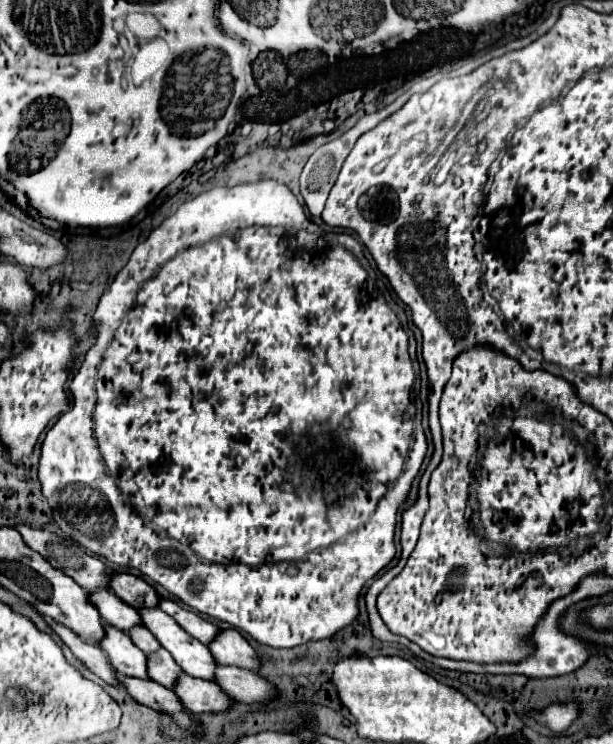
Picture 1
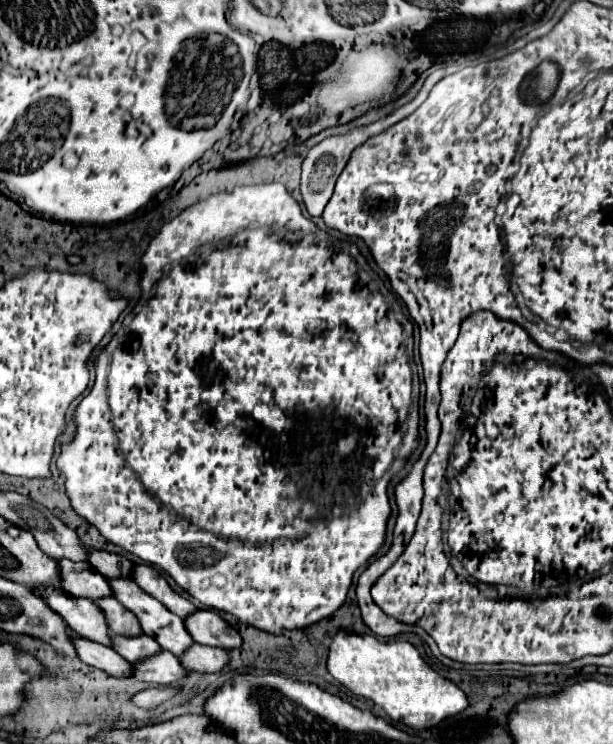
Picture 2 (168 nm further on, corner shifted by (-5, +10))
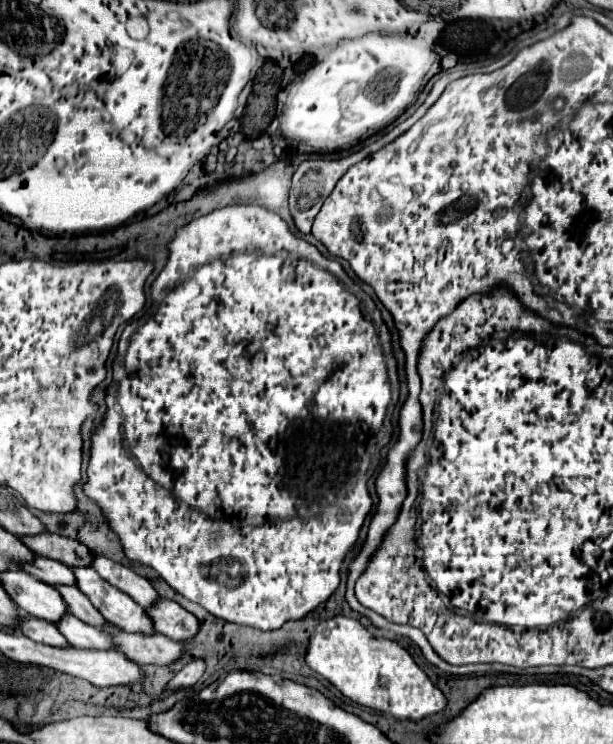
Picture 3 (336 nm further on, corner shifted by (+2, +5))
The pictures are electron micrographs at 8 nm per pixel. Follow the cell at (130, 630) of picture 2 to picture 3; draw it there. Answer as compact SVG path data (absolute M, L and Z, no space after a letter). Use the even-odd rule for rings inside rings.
M55 586L57 592L61 594L65 606L67 606L67 612L77 616L81 622L85 624L91 624L95 628L99 628L105 620L103 616L99 614L99 610L95 610L89 602L89 598L85 598L85 594L81 594L75 586Z

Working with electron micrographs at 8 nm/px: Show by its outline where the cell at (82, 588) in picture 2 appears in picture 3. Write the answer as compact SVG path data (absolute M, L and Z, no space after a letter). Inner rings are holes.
M37 556L33 560L33 566L21 566L23 572L29 572L31 576L39 578L41 582L47 582L51 586L55 584L67 584L67 586L75 586L75 576L69 570L69 566L57 562L57 560L49 560L43 556Z

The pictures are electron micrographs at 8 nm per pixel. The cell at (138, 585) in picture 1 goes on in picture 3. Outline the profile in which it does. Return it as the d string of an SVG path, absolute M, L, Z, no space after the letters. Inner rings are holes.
M45 532L45 534L21 538L21 542L25 542L25 546L29 546L29 550L33 550L33 554L63 562L67 566L89 566L89 562L93 560L93 556L85 544L71 540L67 536L61 536L61 534Z

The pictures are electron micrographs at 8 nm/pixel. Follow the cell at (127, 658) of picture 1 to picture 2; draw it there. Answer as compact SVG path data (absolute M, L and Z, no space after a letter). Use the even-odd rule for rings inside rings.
M44 587L40 589L42 597L48 597L48 605L60 613L70 629L76 631L80 637L88 637L100 645L112 647L112 635L108 629L108 621L104 621L104 613L96 609L96 603L90 599L76 599L68 597L58 587Z

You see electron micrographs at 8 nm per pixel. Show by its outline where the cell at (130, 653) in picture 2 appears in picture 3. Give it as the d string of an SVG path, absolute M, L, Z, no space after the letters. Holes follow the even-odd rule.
M63 614L55 626L73 648L93 648L93 650L109 650L111 648L111 640L101 630L81 622L79 618L75 618L71 614Z

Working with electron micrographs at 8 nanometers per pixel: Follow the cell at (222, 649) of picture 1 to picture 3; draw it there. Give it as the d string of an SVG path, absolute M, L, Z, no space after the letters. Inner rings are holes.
M159 598L153 606L145 608L145 612L153 620L155 632L169 636L171 640L193 638L199 630L199 620L173 600Z

